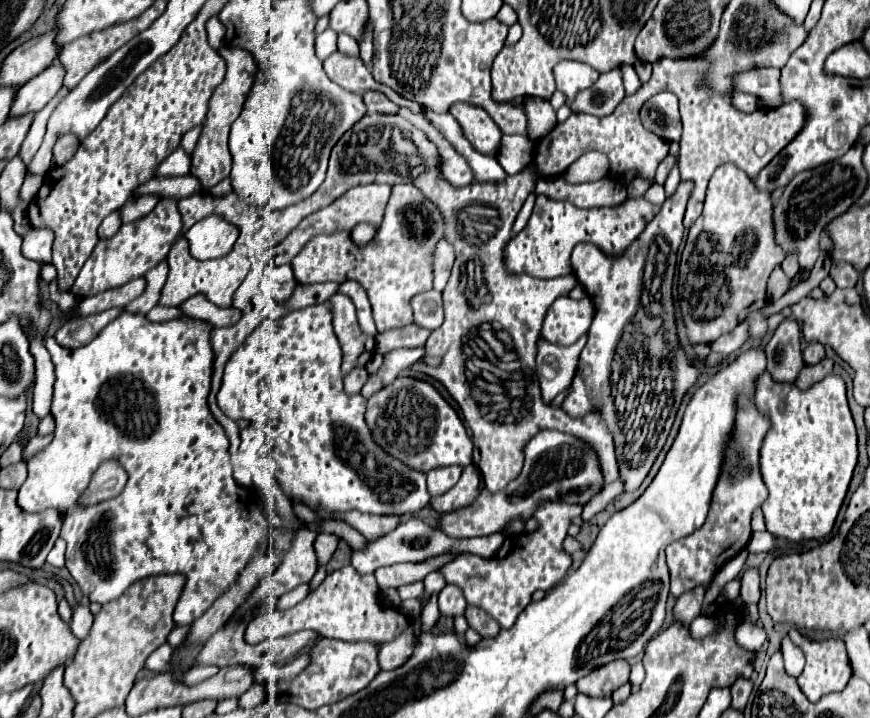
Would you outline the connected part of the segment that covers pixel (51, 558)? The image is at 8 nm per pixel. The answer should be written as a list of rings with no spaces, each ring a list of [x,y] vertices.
[[[58,540],[58,544],[60,544],[60,546],[54,546],[54,548],[52,548],[52,552],[48,554],[48,562],[50,562],[52,566],[56,566],[56,568],[62,568],[62,566],[64,566],[64,562],[66,562],[66,558],[64,558],[66,544],[64,544],[62,540]]]

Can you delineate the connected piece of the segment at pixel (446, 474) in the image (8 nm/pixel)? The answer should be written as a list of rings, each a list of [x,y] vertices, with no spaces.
[[[448,466],[430,470],[427,474],[427,488],[430,495],[442,495],[460,480],[462,466]]]

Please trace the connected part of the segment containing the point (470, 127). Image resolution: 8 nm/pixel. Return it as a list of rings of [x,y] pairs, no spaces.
[[[452,104],[450,114],[458,120],[464,136],[480,154],[496,156],[502,132],[488,112],[484,112],[484,108],[472,104]]]

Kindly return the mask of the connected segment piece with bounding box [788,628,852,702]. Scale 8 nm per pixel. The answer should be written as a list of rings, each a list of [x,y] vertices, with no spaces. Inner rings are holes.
[[[790,628],[788,636],[790,636],[790,640],[794,644],[798,644],[802,648],[802,652],[806,656],[806,668],[798,676],[798,686],[800,686],[800,690],[804,692],[804,696],[810,702],[818,702],[822,696],[826,696],[830,692],[844,690],[844,686],[848,684],[848,680],[852,676],[852,668],[850,668],[850,662],[848,662],[842,638],[828,638],[828,640],[814,642],[814,640],[808,640],[806,636],[802,636],[796,628]]]

